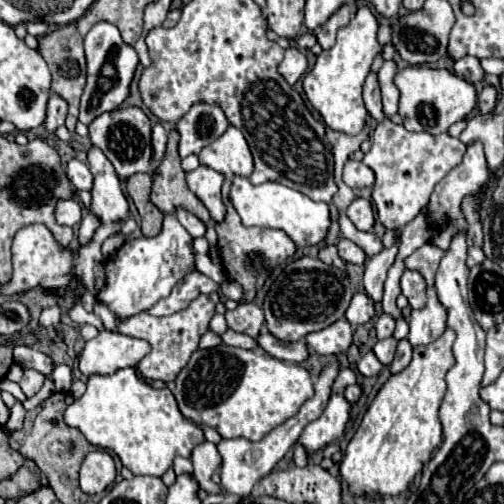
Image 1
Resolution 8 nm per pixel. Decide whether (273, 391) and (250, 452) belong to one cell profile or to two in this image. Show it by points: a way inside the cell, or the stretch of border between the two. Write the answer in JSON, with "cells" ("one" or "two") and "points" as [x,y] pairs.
{"cells":"two","points":[[226,439],[261,440],[268,432],[273,431],[275,427],[285,423],[287,419],[291,419],[294,416]]}

